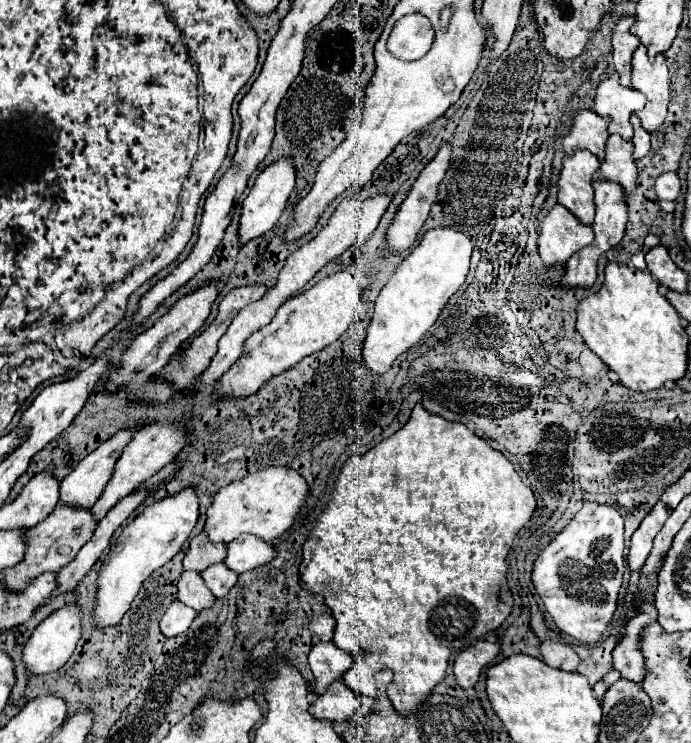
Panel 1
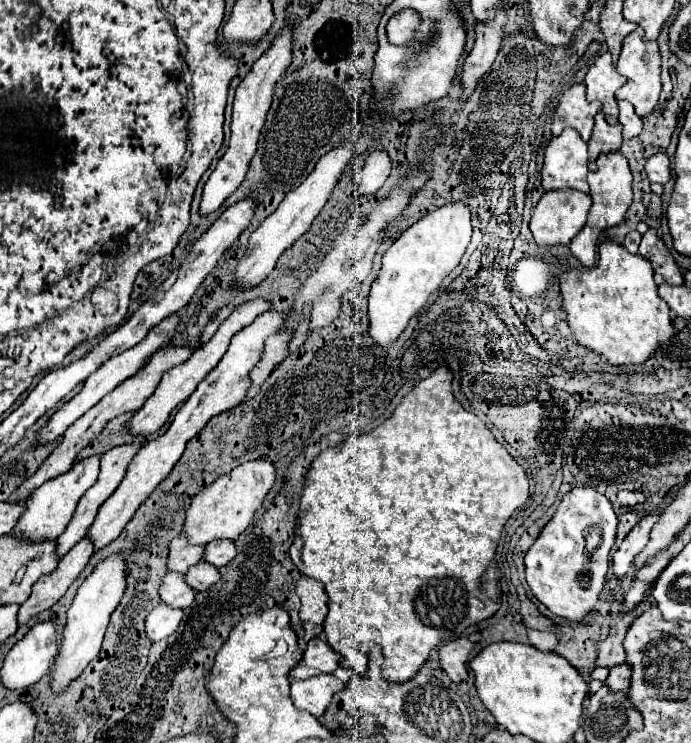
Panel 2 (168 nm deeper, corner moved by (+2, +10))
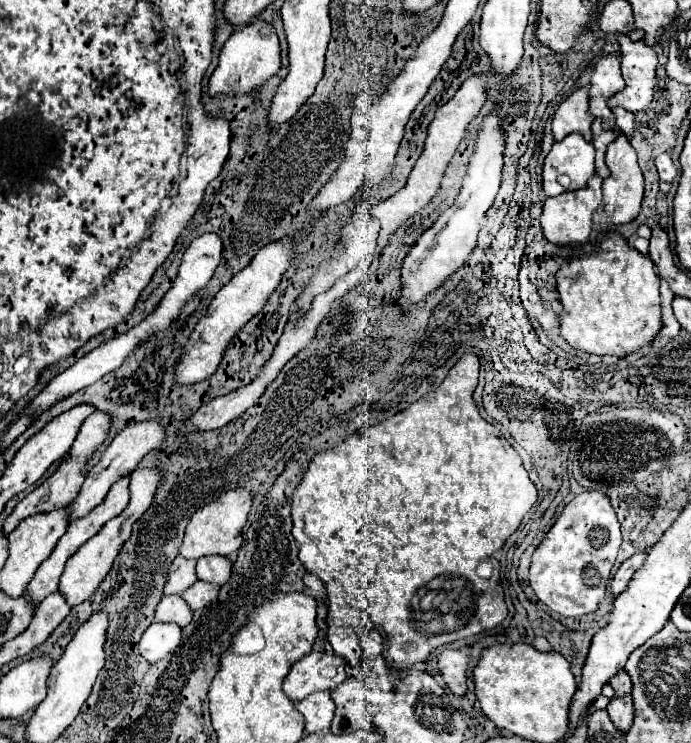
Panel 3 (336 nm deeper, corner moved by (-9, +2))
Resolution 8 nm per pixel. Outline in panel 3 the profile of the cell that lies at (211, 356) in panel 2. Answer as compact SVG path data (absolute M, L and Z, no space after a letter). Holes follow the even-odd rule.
M155 420L155 422L133 424L133 426L127 426L125 430L121 430L121 432L113 438L113 442L109 444L109 448L103 452L101 460L89 470L89 474L87 474L87 478L85 478L85 482L83 482L79 494L77 494L77 498L67 506L67 510L69 510L69 522L79 520L79 518L85 518L95 506L99 506L99 502L103 502L103 498L107 496L109 488L111 488L119 478L129 476L129 474L137 468L137 464L141 462L141 458L143 458L149 450L161 446L163 440L165 440L165 432L163 432L163 428L161 428L161 424L159 424L157 420Z

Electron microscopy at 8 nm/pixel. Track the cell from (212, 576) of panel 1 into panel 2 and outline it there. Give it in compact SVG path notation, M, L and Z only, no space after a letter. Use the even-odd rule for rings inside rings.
M198 562L196 566L192 566L186 572L186 582L196 590L196 592L204 592L208 590L208 586L220 582L220 570L216 566L208 566L208 562Z

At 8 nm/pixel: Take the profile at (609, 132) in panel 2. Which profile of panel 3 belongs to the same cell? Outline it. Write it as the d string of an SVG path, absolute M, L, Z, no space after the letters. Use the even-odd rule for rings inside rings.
M595 118L591 130L593 130L593 146L595 146L595 152L597 152L597 156L595 156L595 168L603 168L605 150L607 150L607 146L615 140L617 132L615 132L615 130L603 130L599 118Z

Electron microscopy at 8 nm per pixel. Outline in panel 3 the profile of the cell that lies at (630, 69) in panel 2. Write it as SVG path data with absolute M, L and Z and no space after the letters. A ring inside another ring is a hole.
M619 34L617 42L621 46L621 74L625 88L619 94L613 94L607 104L623 106L629 112L639 112L651 104L655 94L657 54L641 40L631 42L625 34Z

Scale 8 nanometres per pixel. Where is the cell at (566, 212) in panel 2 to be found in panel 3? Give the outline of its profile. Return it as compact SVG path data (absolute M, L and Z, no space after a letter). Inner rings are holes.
M595 174L591 178L591 182L587 182L587 186L583 190L573 190L573 192L563 192L555 198L547 198L543 204L543 214L541 214L541 226L543 226L543 234L549 242L565 246L565 244L573 244L573 242L587 242L589 234L591 234L591 216L593 212L599 208L603 192L601 192L601 178Z

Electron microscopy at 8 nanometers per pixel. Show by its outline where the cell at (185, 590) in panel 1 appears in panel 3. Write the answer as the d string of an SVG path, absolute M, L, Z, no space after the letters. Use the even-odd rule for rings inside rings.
M163 596L155 608L155 622L171 622L177 626L187 626L191 622L191 610L181 596Z

